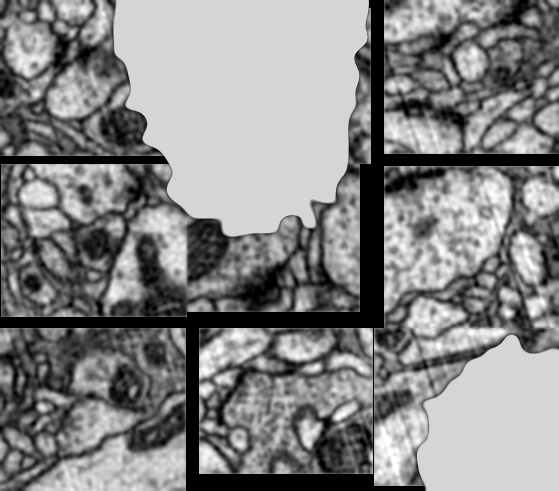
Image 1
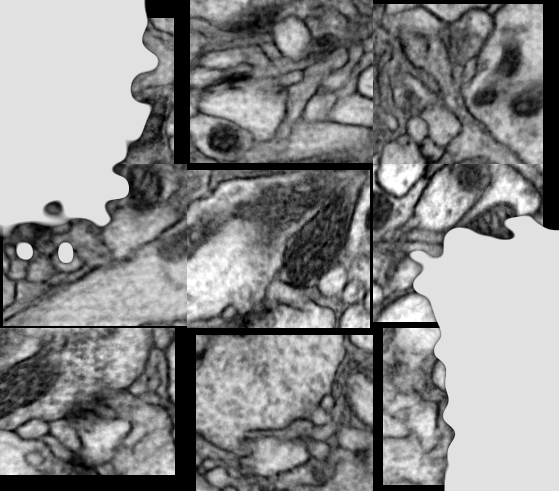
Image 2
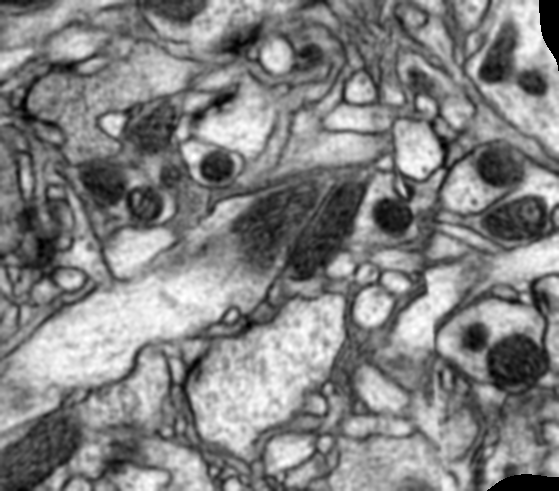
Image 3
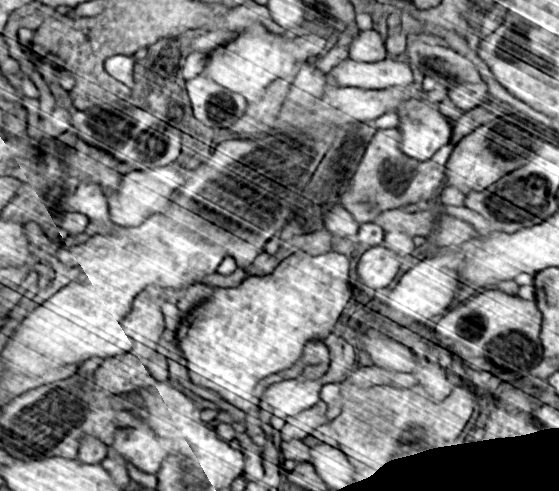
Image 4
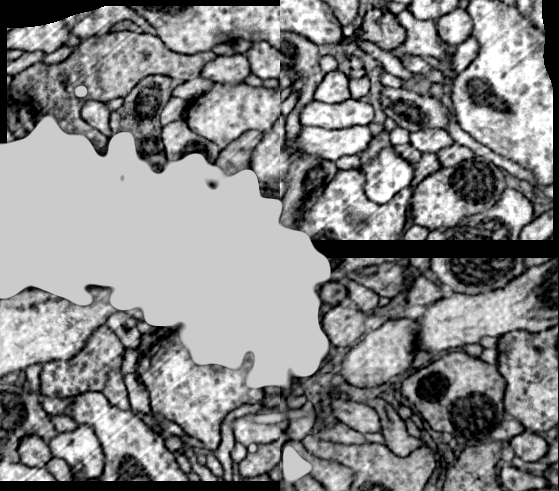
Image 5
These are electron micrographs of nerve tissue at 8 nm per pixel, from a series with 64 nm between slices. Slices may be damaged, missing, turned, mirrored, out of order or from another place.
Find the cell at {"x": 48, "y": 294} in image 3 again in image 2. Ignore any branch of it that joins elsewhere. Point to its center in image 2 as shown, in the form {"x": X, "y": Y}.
{"x": 38, "y": 273}

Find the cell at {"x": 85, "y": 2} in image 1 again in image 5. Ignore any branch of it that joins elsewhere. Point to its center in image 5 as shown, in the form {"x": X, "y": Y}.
{"x": 428, "y": 142}

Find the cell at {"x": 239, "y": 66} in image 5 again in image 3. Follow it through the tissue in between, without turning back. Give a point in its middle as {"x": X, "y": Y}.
{"x": 223, "y": 77}

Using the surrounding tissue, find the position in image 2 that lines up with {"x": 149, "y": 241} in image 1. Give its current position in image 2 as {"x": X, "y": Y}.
{"x": 514, "y": 32}

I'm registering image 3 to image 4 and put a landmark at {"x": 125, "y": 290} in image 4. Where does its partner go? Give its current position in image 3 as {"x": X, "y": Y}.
{"x": 128, "y": 346}

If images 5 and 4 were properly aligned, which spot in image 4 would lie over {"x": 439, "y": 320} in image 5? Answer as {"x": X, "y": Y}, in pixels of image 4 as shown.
{"x": 476, "y": 258}

